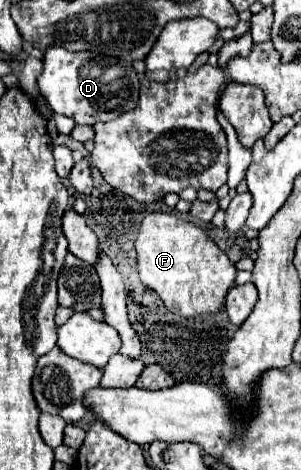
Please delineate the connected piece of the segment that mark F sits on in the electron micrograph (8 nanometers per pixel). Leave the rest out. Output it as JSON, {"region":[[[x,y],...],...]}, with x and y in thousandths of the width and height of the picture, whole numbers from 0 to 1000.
{"region":[[[485,455],[452,511],[458,579],[478,609],[512,617],[545,651],[611,677],[724,664],[757,617],[777,609],[784,566],[658,481],[585,464],[578,455]]]}

